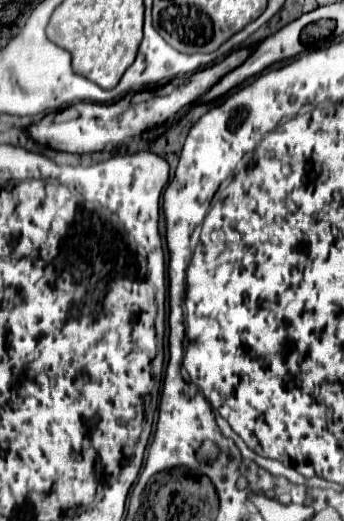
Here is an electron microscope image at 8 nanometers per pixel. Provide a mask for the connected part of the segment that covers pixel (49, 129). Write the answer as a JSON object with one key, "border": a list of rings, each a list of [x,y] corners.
{"border":[[[255,47],[235,49],[223,61],[213,63],[211,67],[207,67],[203,71],[197,71],[193,75],[185,75],[185,77],[173,79],[171,83],[167,83],[165,87],[159,89],[159,95],[153,95],[147,101],[133,103],[133,93],[129,93],[129,95],[125,95],[123,99],[119,99],[119,101],[115,101],[111,105],[79,103],[79,105],[71,105],[69,109],[65,109],[61,113],[49,113],[49,115],[45,115],[41,121],[27,125],[25,131],[27,131],[27,135],[35,143],[47,145],[47,147],[51,147],[55,151],[67,151],[67,153],[103,151],[105,145],[109,145],[109,143],[111,145],[119,145],[119,143],[123,143],[127,139],[139,137],[147,129],[153,129],[157,125],[163,125],[169,119],[173,119],[177,113],[189,109],[201,97],[201,93],[209,91],[223,75],[227,75],[229,71],[233,71],[235,67],[239,67],[253,51],[255,51]]]}

